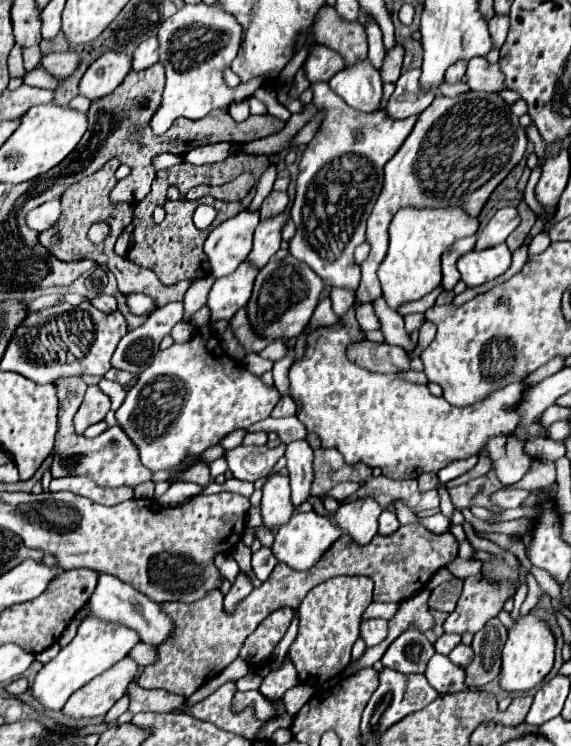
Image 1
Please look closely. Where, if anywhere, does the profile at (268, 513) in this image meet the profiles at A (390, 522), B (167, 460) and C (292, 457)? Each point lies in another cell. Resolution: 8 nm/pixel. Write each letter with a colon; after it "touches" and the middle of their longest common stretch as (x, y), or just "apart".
A: apart
B: apart
C: touches (290, 493)

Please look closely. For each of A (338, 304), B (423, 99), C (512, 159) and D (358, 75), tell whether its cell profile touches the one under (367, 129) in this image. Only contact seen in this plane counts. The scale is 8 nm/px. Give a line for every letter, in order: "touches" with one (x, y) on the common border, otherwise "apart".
A: touches (345, 288)
B: touches (397, 119)
C: touches (384, 175)
D: touches (347, 103)

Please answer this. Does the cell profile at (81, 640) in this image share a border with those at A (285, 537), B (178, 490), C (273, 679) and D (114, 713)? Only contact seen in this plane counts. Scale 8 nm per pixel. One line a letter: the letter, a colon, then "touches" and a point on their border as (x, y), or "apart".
A: apart
B: apart
C: apart
D: apart

